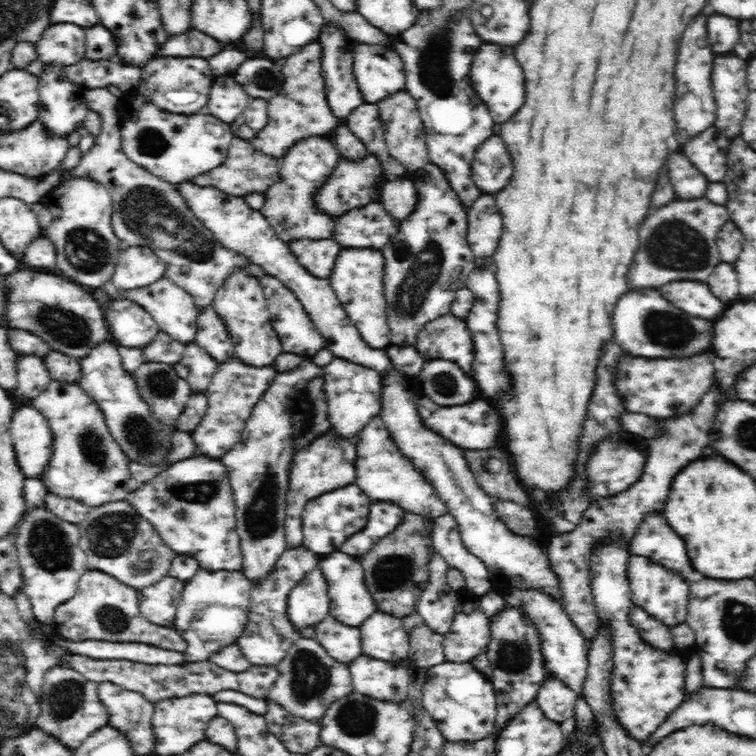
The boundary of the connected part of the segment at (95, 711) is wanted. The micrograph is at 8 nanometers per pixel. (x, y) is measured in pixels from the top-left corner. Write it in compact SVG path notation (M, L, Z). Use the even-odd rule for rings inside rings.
M58 665L50 668L41 687L41 714L34 723L35 728L56 737L66 747L76 750L85 738L100 730L100 727L108 725L108 712L96 692L98 686L98 683L87 680L76 670Z

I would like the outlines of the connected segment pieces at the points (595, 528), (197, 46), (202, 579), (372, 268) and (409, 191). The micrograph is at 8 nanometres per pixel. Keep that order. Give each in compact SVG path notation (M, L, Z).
M706 392L702 398L702 404L690 416L678 416L674 420L666 418L660 424L660 430L664 432L662 436L656 436L648 440L646 446L646 466L638 482L634 482L628 490L616 493L611 497L604 497L590 504L588 510L584 510L578 526L567 533L553 534L554 538L544 542L545 552L548 555L550 568L558 576L558 600L569 613L574 625L585 637L587 642L592 642L599 632L599 622L594 612L594 599L592 589L590 589L590 573L586 565L589 547L596 538L606 536L619 536L625 544L629 544L630 538L634 536L638 524L642 523L642 518L646 512L662 512L670 484L674 474L684 468L688 462L698 460L708 448L708 430L712 428L714 422L714 392Z
M190 28L184 34L174 34L162 45L159 50L160 57L200 57L207 59L216 54L222 48L222 43L200 32L196 28Z
M199 569L192 578L183 583L184 590L182 590L182 598L173 627L187 643L188 650L183 654L185 663L202 662L202 660L208 660L210 654L214 656L214 652L220 650L221 647L234 645L238 636L244 632L246 620L248 620L248 607L251 603L252 586L242 571L207 571L204 569Z
M343 248L335 260L329 281L347 316L373 348L390 346L386 294L383 294L384 258L381 249Z
M391 179L385 183L379 201L392 219L402 222L416 206L418 196L413 182L407 179Z

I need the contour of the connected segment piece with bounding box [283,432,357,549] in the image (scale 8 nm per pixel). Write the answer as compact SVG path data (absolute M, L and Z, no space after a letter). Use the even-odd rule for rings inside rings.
M326 432L316 437L312 444L297 450L290 460L289 492L286 492L285 539L286 548L296 548L303 544L303 522L301 516L306 503L322 493L344 488L354 482L354 462L357 448L352 438Z

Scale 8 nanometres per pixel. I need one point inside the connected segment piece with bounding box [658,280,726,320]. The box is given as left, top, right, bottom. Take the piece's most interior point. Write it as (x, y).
(692, 297)

